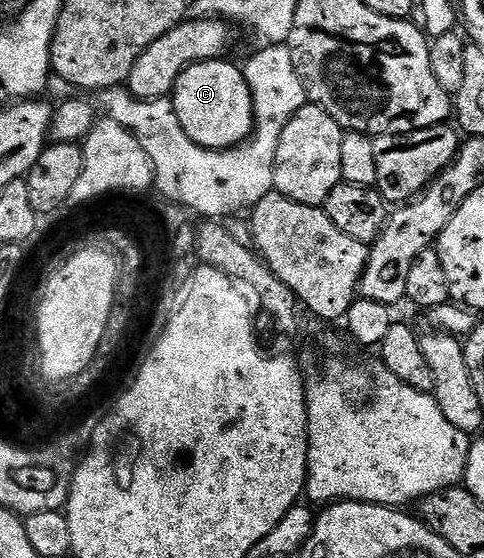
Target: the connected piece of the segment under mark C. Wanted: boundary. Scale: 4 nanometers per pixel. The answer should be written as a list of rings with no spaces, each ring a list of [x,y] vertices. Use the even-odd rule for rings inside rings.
[[[228,59],[204,60],[198,64],[191,64],[179,74],[175,82],[171,99],[173,113],[179,118],[179,126],[187,134],[190,142],[201,148],[236,148],[245,143],[253,135],[253,99],[245,81],[245,73],[240,67],[228,64]]]

